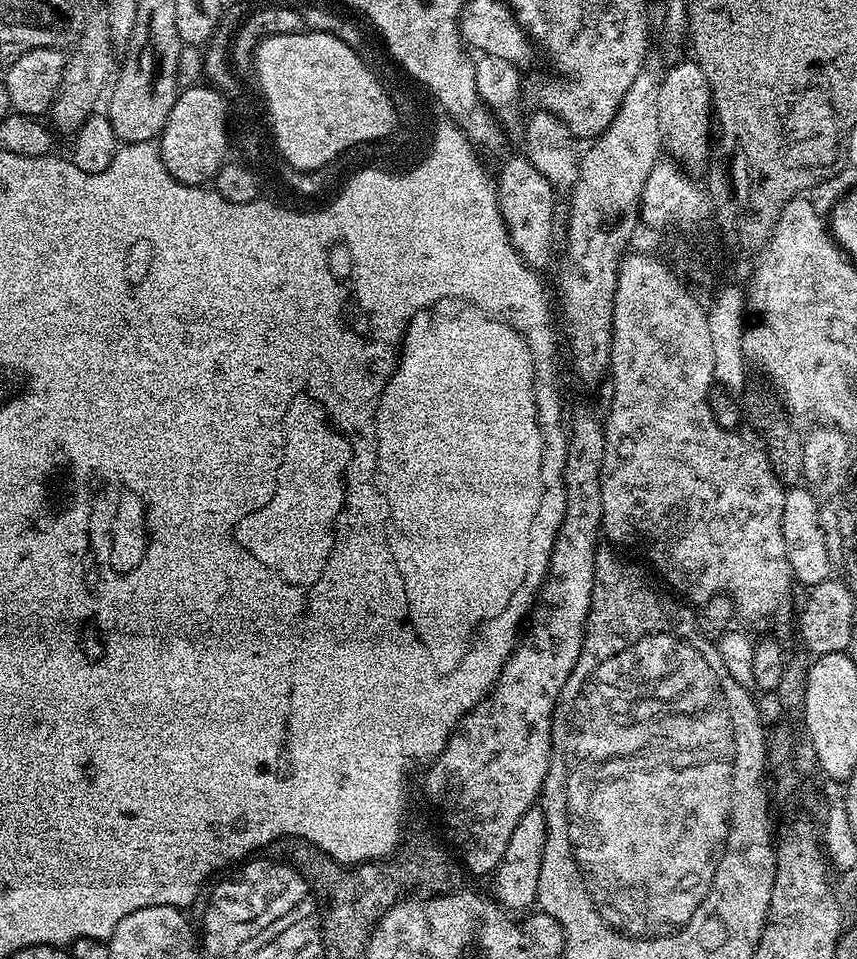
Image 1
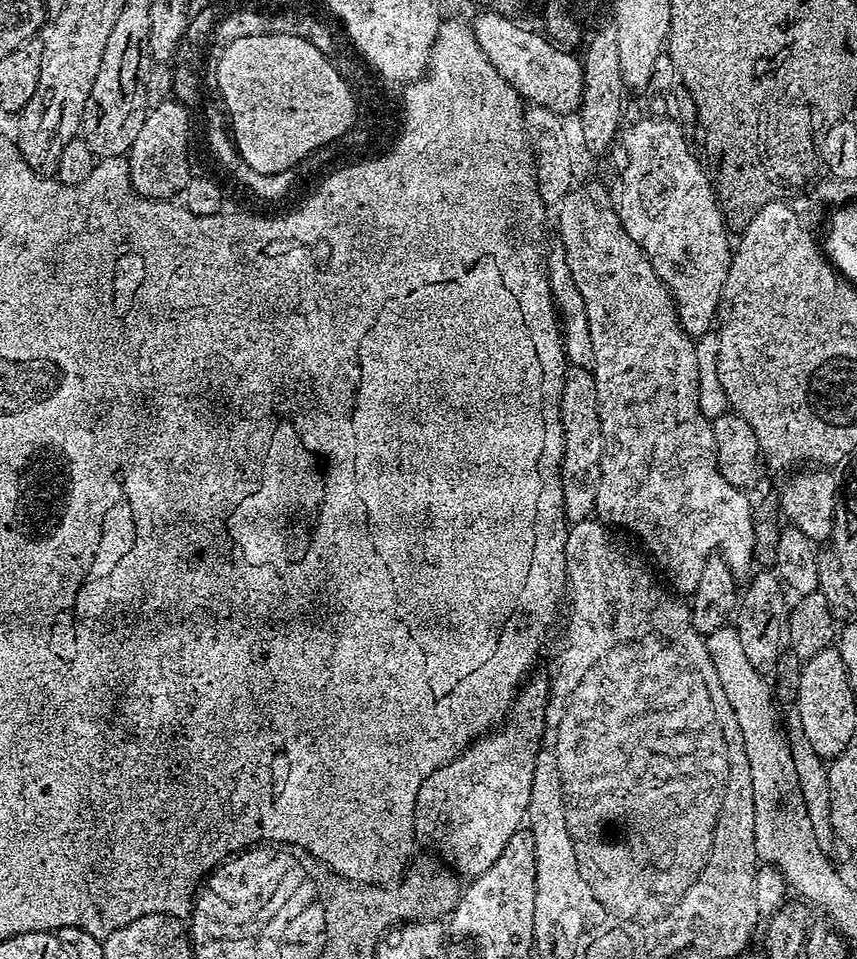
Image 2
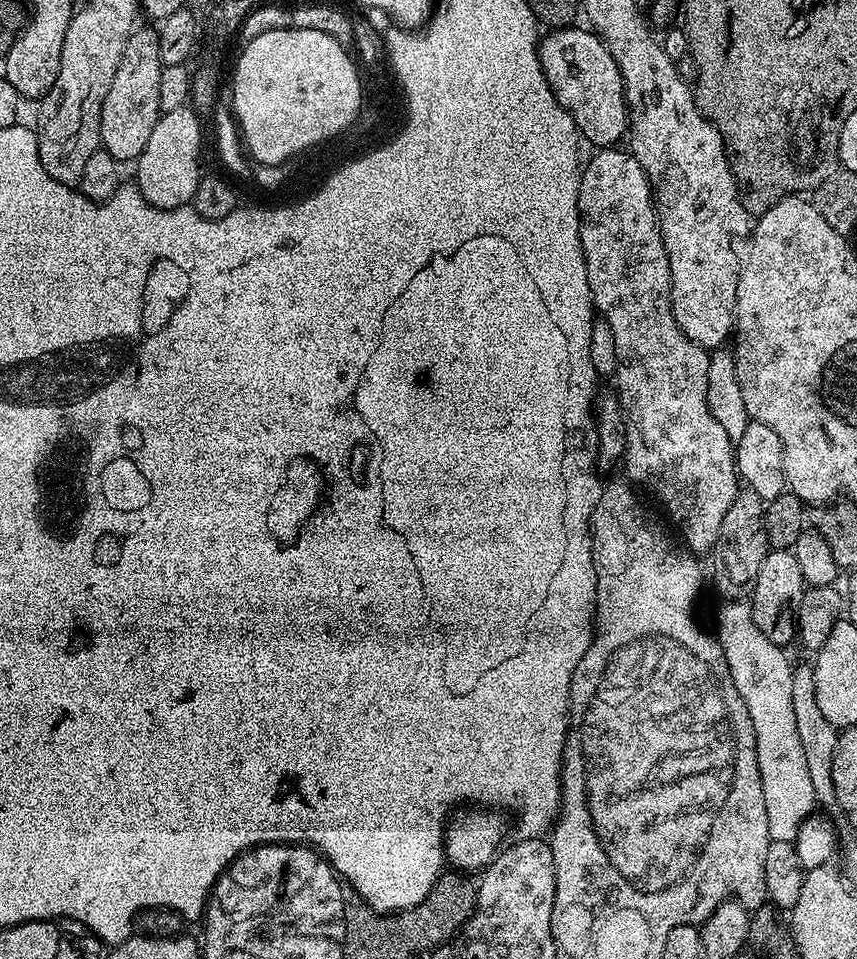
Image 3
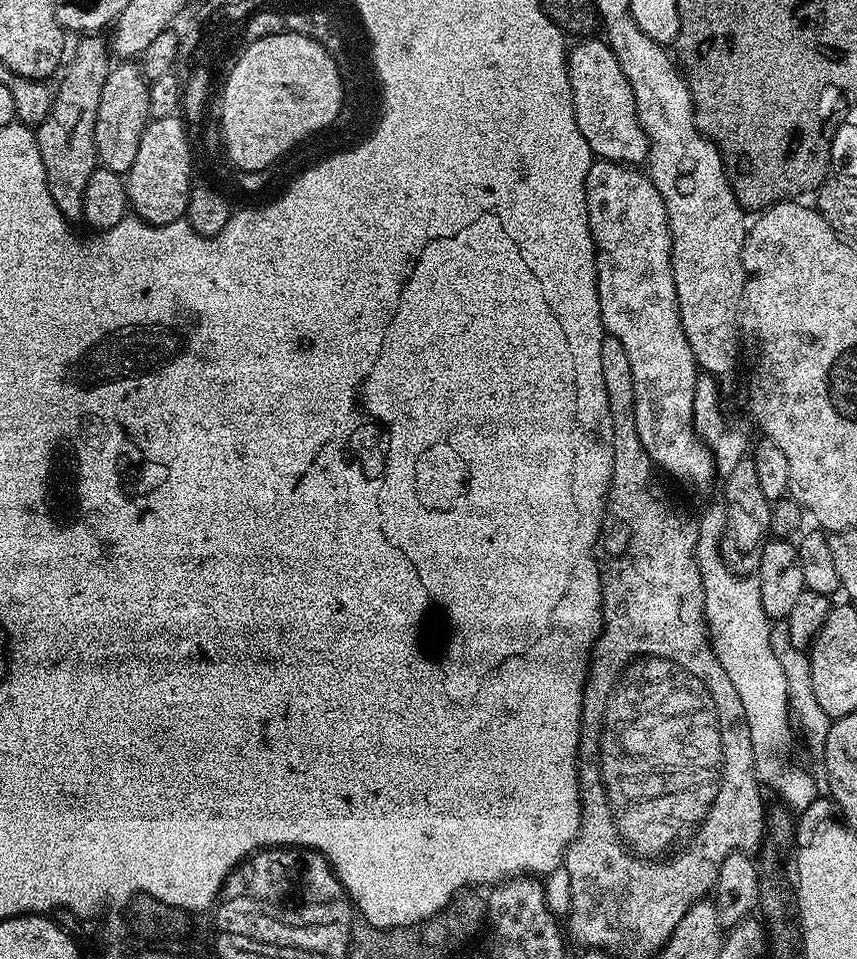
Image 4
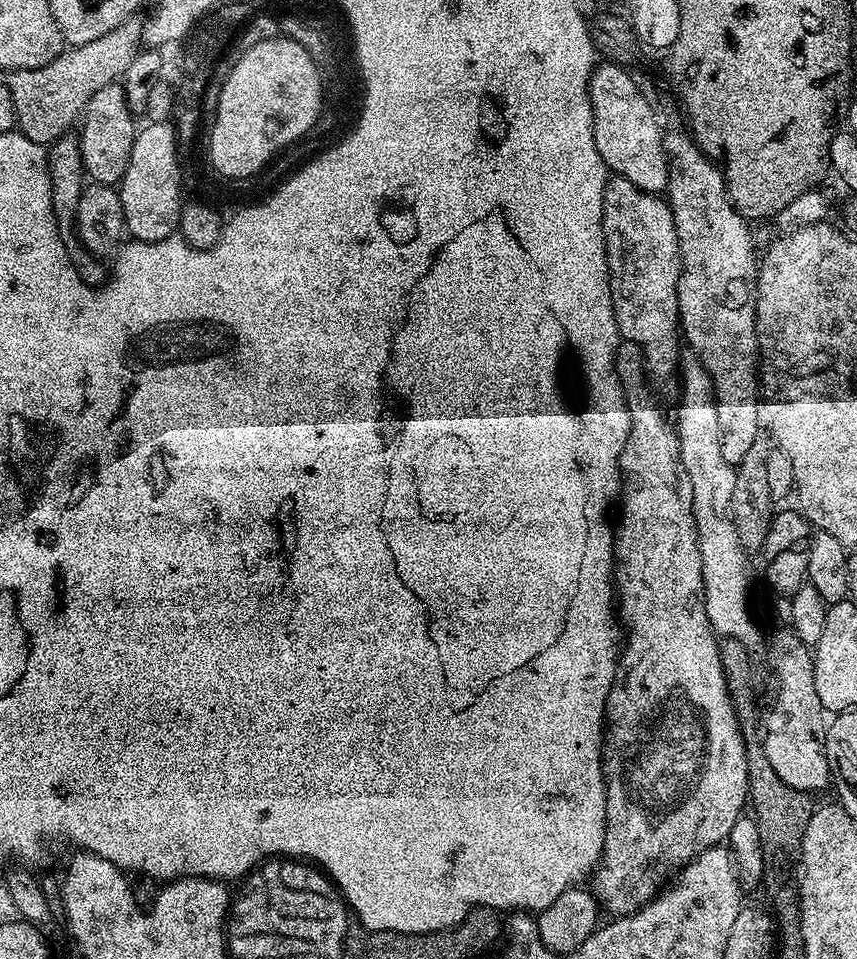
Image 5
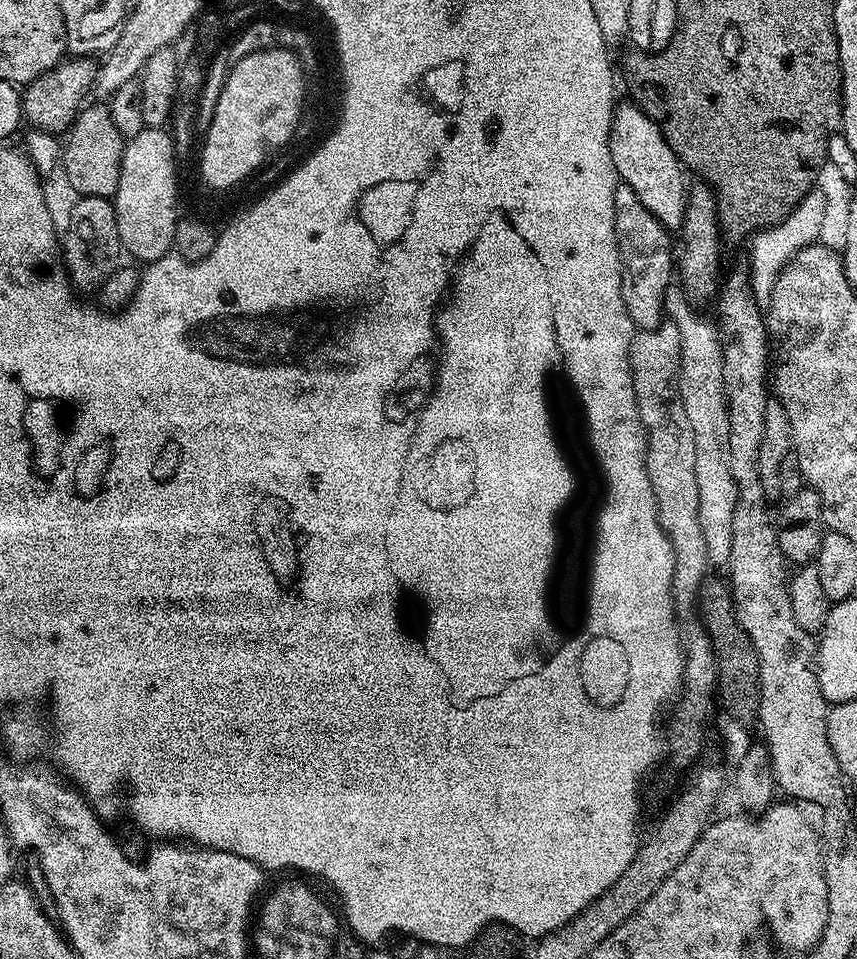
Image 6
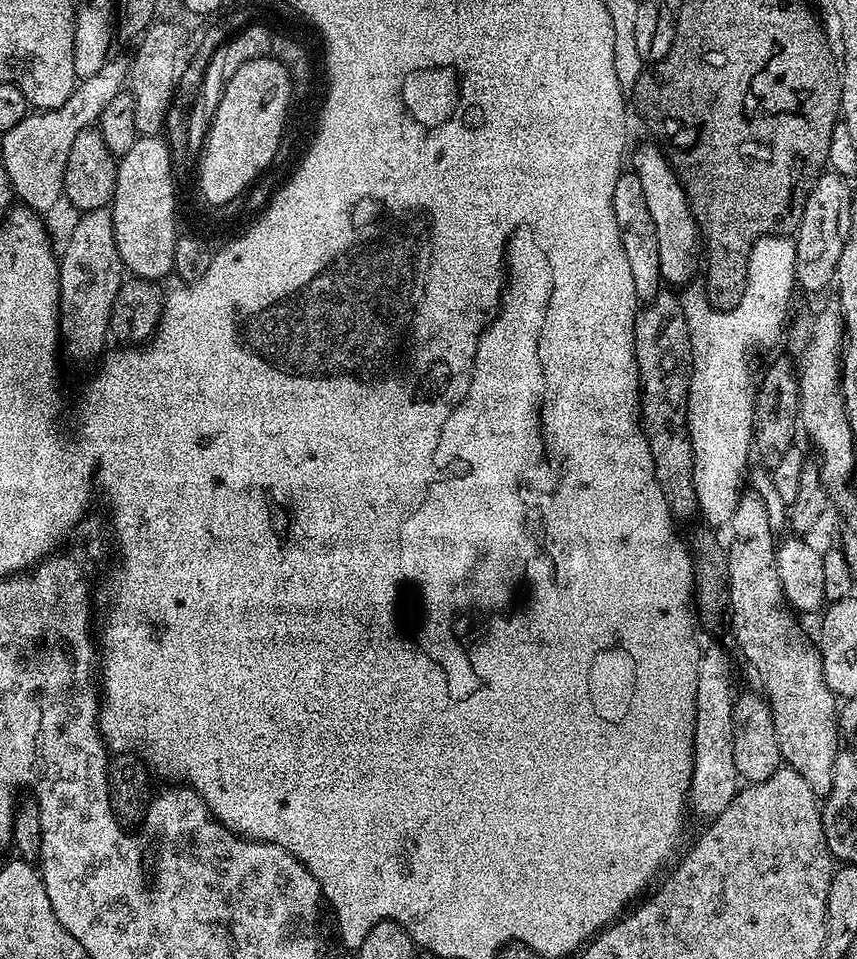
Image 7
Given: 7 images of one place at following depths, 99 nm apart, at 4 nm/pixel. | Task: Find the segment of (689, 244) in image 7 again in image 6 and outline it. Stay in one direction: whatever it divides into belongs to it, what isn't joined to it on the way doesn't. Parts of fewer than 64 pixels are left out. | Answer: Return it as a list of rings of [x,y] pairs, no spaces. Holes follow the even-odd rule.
[[[635,102],[617,103],[616,110],[612,114],[612,129],[610,130],[610,158],[614,158],[614,170],[617,177],[634,194],[638,194],[638,202],[662,222],[662,226],[669,230],[679,230],[684,225],[684,215],[688,205],[688,192],[684,188],[685,169],[682,167],[680,159],[674,154],[674,150],[664,141],[662,130],[653,122]]]

